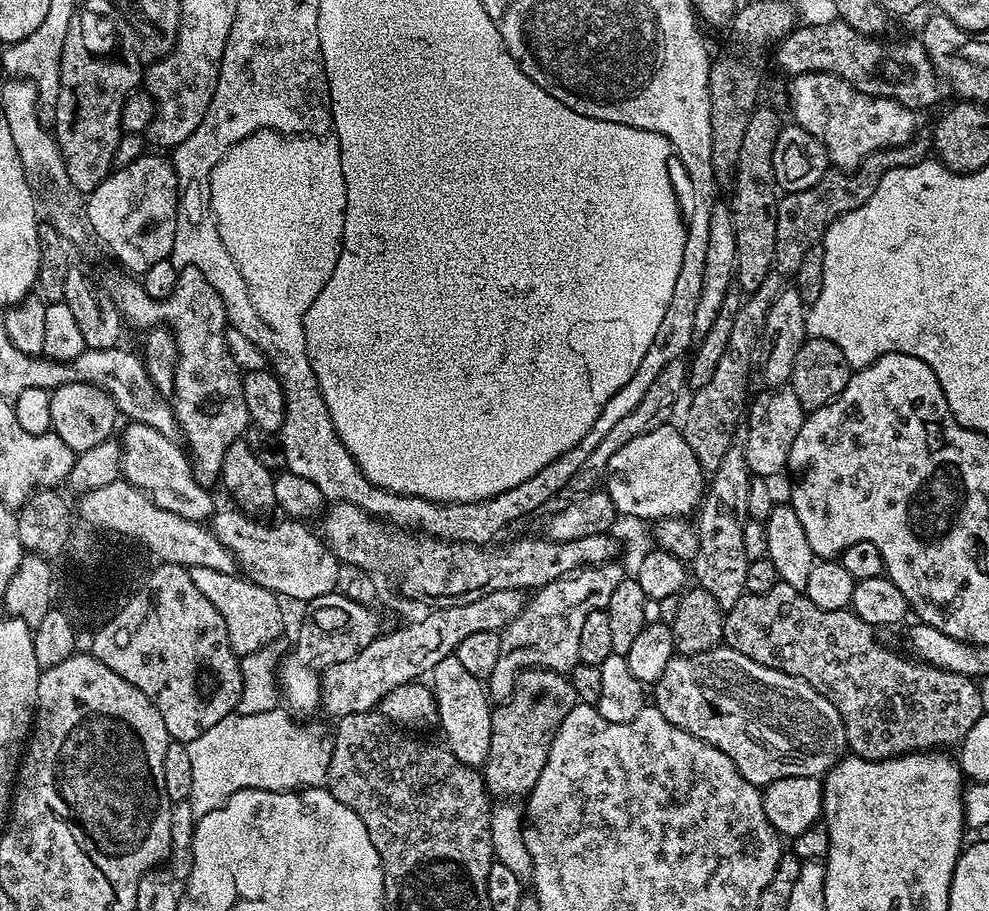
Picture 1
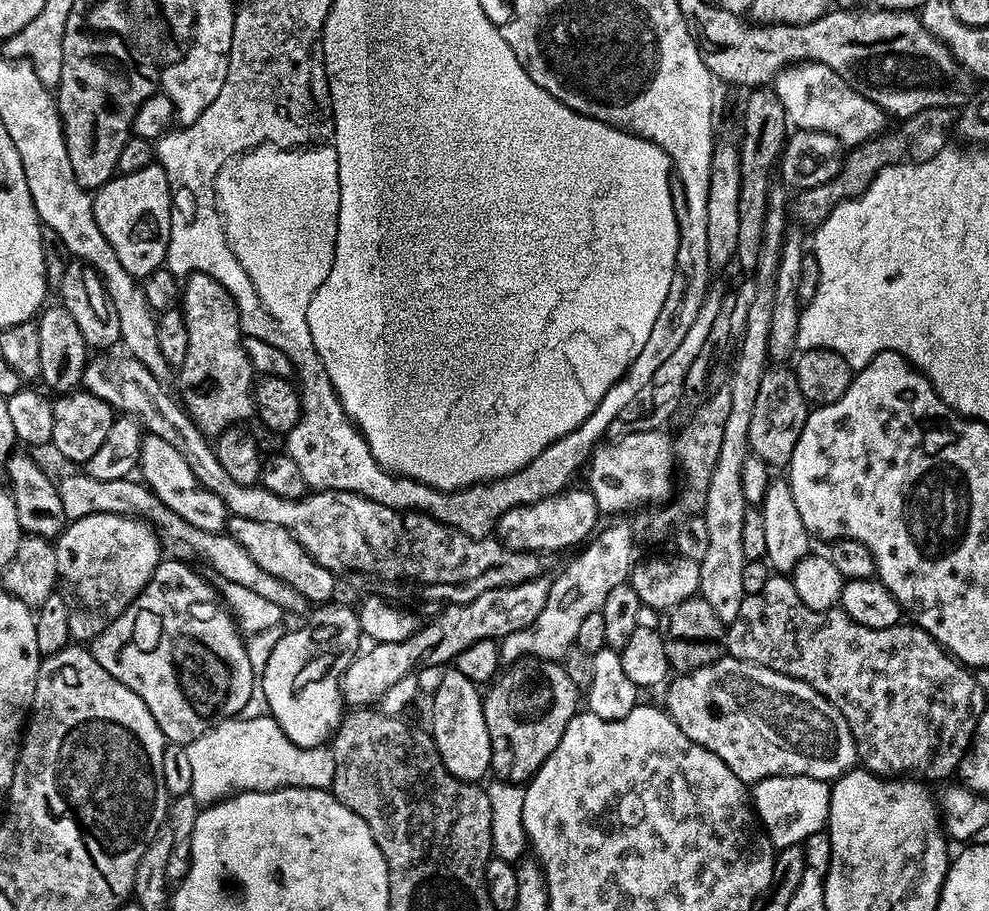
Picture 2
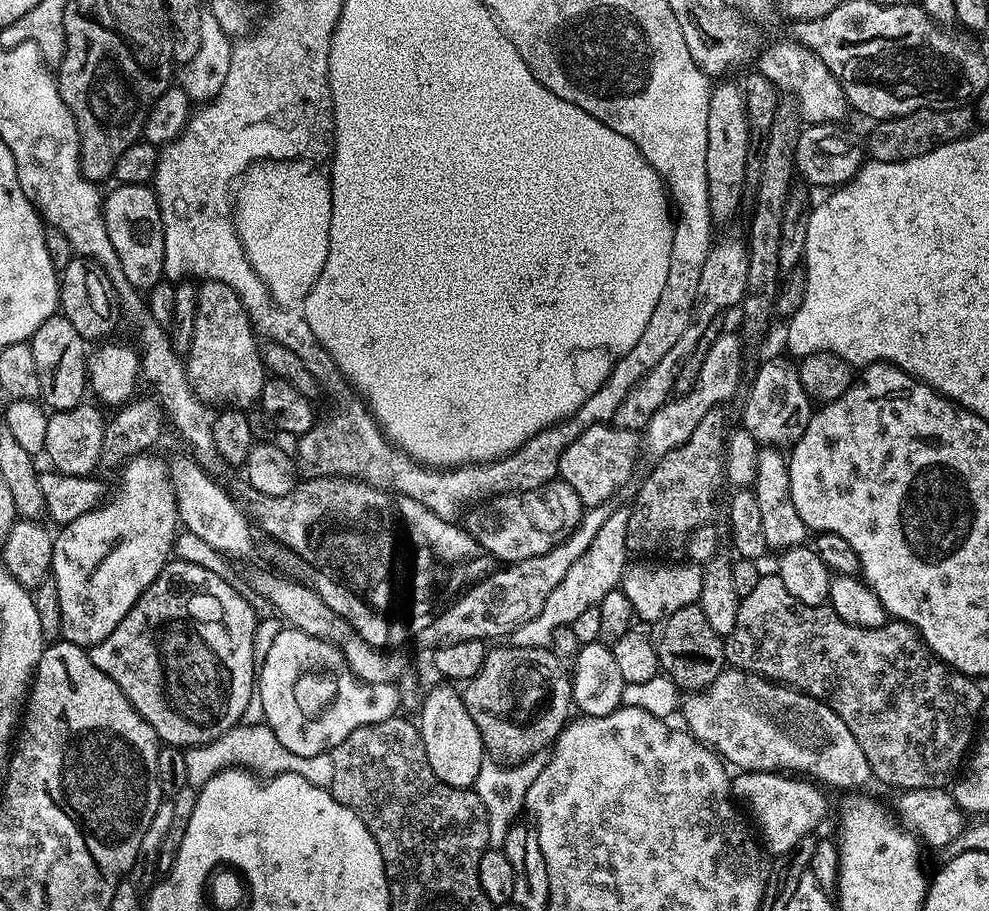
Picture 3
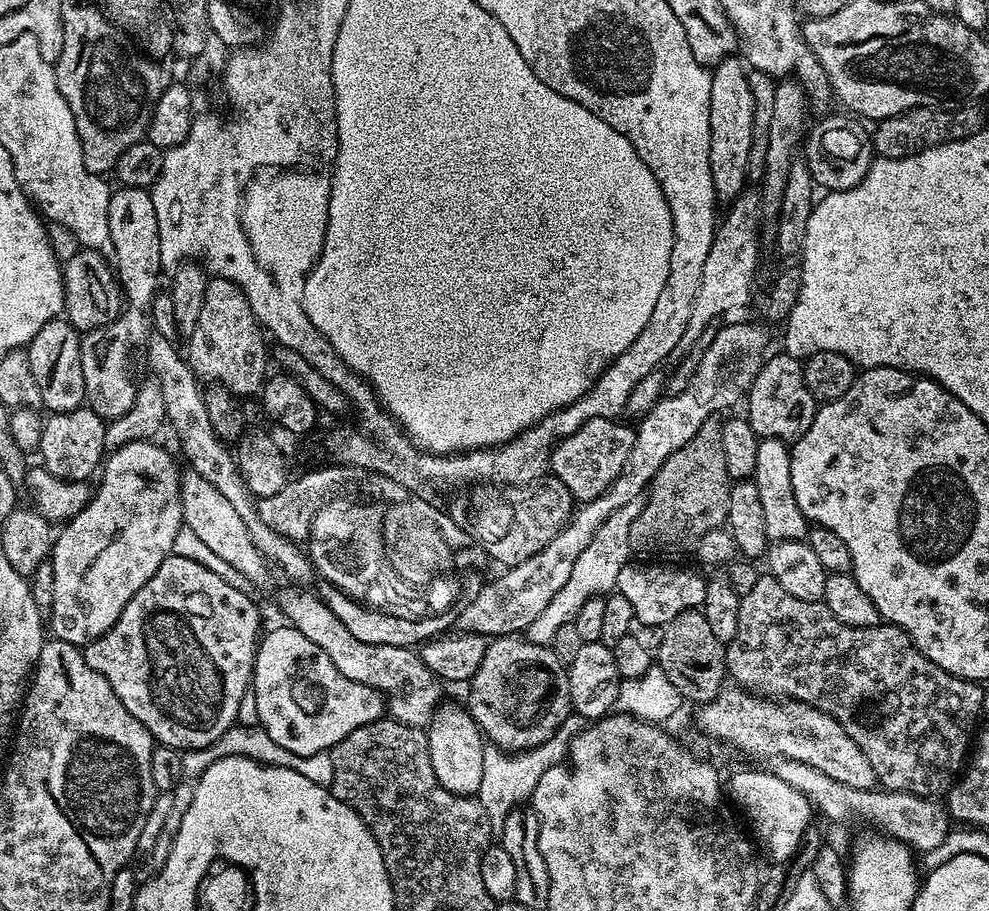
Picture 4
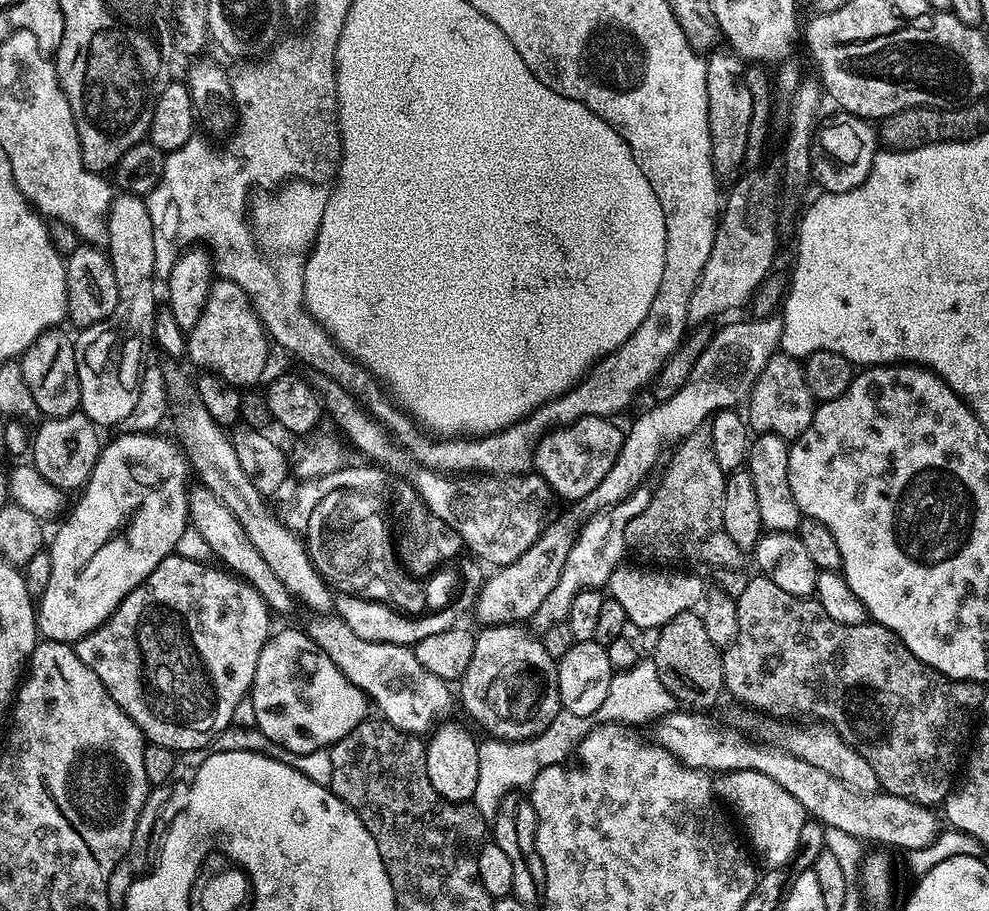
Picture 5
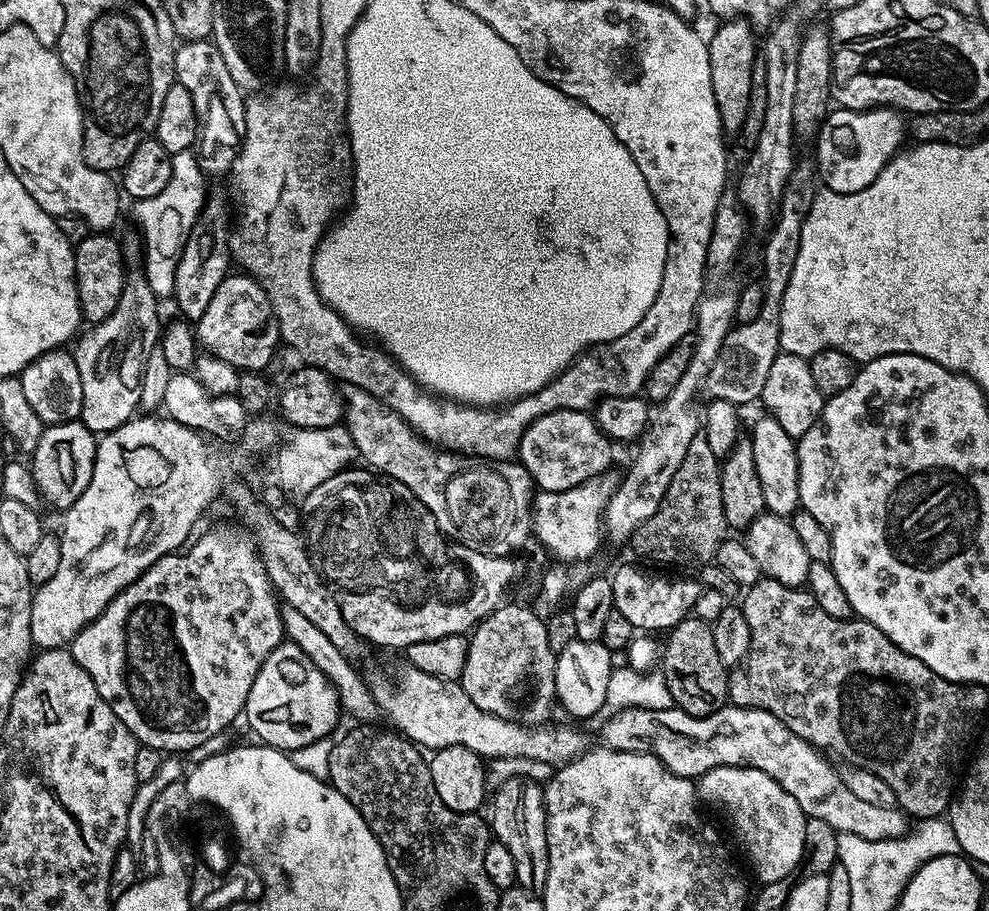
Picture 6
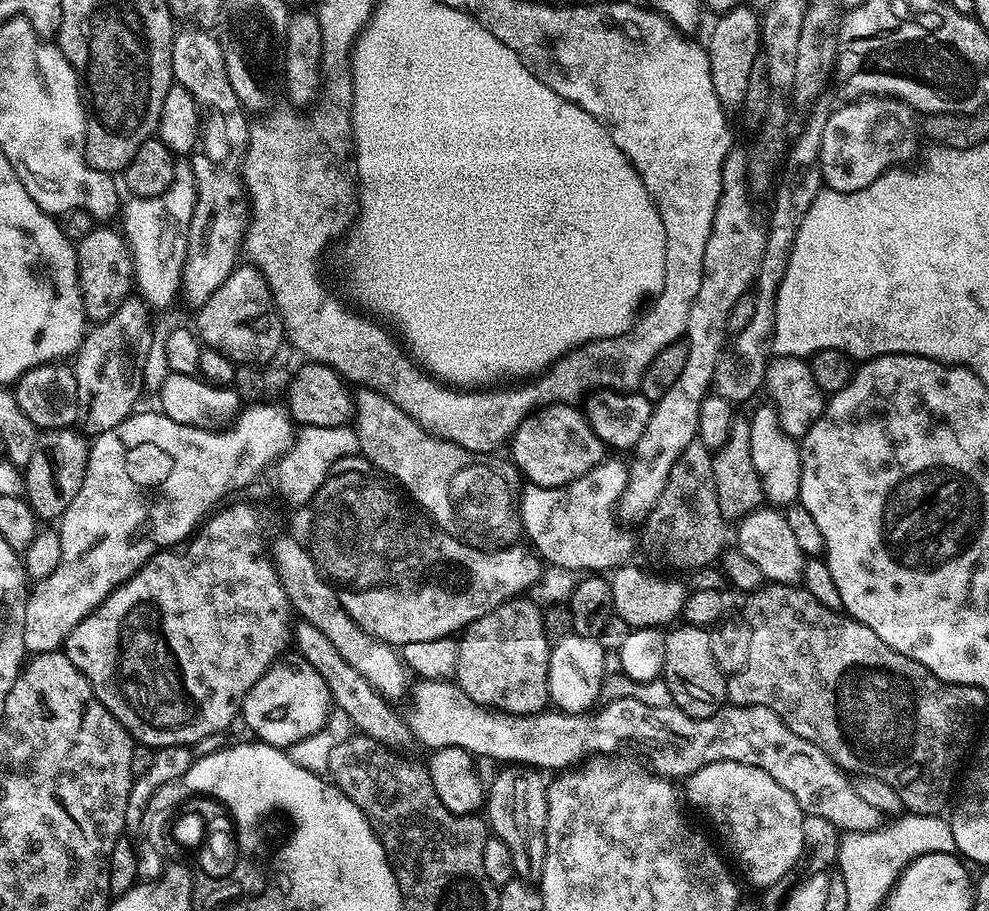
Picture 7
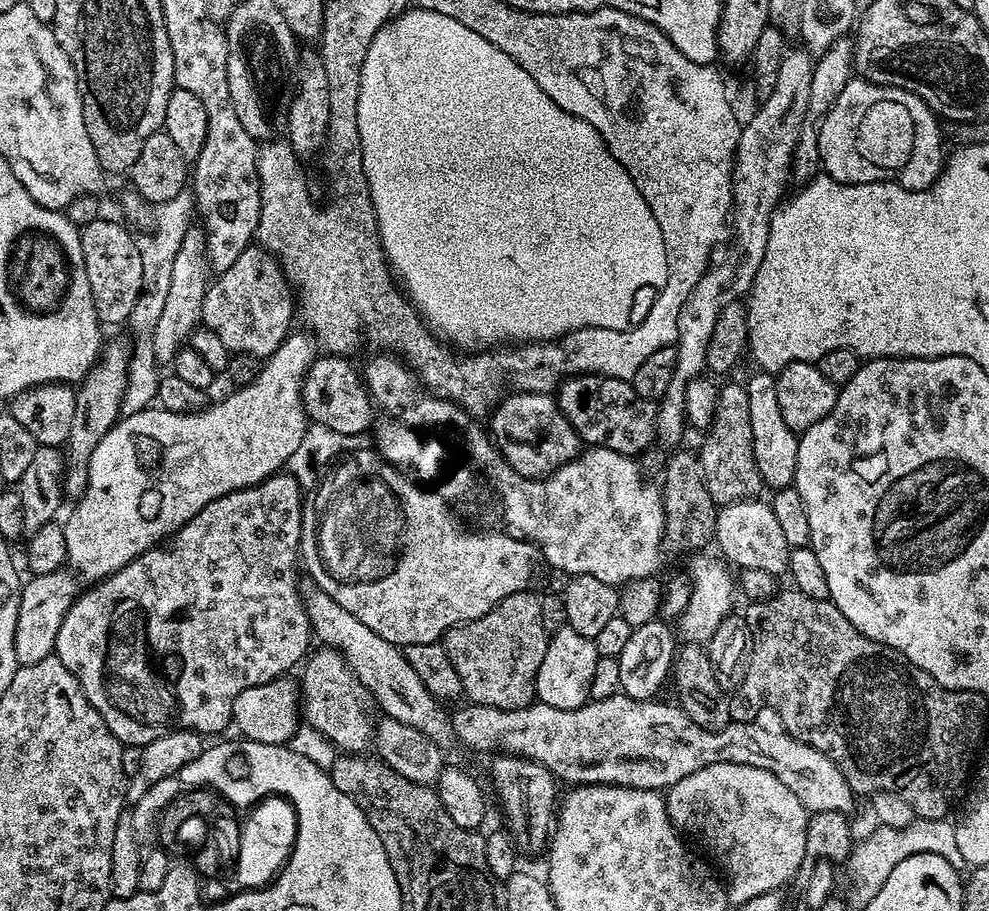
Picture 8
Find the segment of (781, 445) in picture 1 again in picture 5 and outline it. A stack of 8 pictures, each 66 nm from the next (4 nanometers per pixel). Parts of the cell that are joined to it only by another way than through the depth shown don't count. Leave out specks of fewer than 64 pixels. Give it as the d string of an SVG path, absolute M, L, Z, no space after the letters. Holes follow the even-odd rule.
M780 350L770 358L770 362L766 362L758 382L752 387L752 394L746 401L746 420L757 433L772 432L791 442L811 429L812 415L817 407L817 401L810 394L810 386L806 386L803 363Z

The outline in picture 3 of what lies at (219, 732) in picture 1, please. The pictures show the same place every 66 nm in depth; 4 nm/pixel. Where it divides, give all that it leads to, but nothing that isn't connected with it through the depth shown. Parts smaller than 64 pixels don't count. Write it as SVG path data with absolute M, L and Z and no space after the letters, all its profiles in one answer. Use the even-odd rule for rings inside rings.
M239 723L228 732L223 732L216 740L209 744L198 744L194 748L187 749L184 753L186 758L186 778L191 787L199 790L210 778L214 778L225 769L247 770L260 778L281 776L289 772L306 778L319 788L328 788L334 778L334 762L331 755L323 754L314 757L300 757L291 753L275 737L274 730L266 723L246 725Z

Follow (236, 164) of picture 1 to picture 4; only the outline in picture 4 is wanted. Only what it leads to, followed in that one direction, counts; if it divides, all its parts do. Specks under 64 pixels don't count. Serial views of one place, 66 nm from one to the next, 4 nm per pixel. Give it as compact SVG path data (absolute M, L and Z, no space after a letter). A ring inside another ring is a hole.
M280 170L268 174L265 180L253 178L248 181L242 192L240 224L244 227L246 238L254 250L254 258L272 276L278 290L289 298L296 298L304 291L304 284L312 267L320 259L324 240L328 236L328 190L329 181L324 180L312 170Z

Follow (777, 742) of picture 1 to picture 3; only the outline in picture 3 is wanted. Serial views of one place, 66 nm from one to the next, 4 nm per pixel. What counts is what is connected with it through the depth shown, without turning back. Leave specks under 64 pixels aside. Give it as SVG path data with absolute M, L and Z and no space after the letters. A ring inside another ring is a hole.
M729 667L706 688L699 689L687 697L682 704L682 716L687 731L702 744L707 744L717 756L723 758L733 769L745 772L779 772L781 774L803 774L813 781L825 780L832 788L860 790L867 780L873 779L870 762L858 746L858 738L850 734L850 726L830 710L828 704L807 696L798 688L779 682L765 680L752 672L742 672Z

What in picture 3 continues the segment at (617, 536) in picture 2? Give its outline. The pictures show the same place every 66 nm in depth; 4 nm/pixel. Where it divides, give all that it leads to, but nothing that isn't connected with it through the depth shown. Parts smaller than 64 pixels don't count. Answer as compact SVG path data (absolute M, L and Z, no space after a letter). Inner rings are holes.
M613 511L606 522L602 522L602 530L594 534L594 542L590 542L590 550L570 566L566 578L554 586L550 598L546 598L546 606L542 606L540 613L532 621L524 625L518 633L519 643L525 648L543 648L549 642L552 632L560 627L571 626L585 610L597 607L606 594L617 591L624 579L626 565L630 560L630 553L626 546L626 526L628 525L628 512Z

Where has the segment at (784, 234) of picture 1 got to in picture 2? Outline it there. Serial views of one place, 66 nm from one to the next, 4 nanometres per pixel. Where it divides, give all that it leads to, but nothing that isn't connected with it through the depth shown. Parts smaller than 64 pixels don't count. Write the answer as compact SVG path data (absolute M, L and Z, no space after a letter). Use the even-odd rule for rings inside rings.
M931 108L922 110L913 116L903 117L897 128L889 127L879 136L870 138L865 144L859 144L857 148L847 153L846 159L840 165L840 172L830 182L822 182L822 186L805 188L795 193L790 204L790 212L796 216L801 225L815 226L822 223L834 208L837 208L844 200L851 200L853 196L860 195L867 188L868 183L884 168L898 166L899 164L921 164L934 154L938 154L949 143L948 135L954 132L957 113L951 108Z

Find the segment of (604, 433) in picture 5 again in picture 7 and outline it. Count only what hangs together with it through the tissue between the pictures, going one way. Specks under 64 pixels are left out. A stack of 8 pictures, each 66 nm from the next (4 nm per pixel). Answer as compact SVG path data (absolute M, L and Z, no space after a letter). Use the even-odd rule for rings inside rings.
M557 402L536 409L516 428L510 437L512 444L511 463L515 464L519 475L528 479L529 485L538 488L557 488L582 478L594 466L606 458L606 445L588 425L579 407L568 402Z

